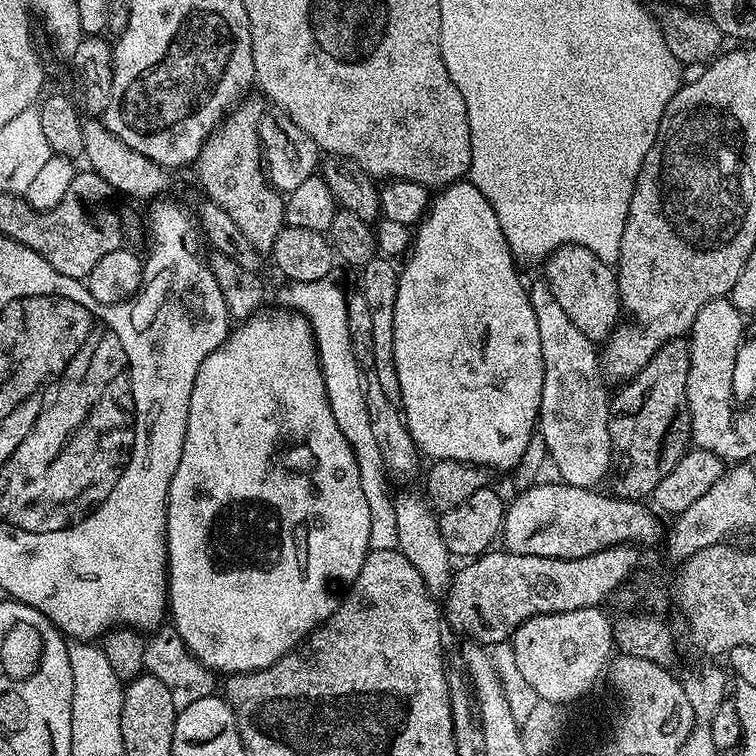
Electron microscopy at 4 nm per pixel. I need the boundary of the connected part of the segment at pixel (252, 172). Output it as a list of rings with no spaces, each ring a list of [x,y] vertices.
[[[252,99],[237,104],[221,119],[202,146],[194,168],[200,171],[200,184],[205,192],[203,195],[222,206],[226,214],[234,218],[238,230],[246,234],[257,251],[268,254],[274,246],[274,238],[278,238],[280,231],[286,227],[285,197],[268,183],[260,147],[260,104]]]

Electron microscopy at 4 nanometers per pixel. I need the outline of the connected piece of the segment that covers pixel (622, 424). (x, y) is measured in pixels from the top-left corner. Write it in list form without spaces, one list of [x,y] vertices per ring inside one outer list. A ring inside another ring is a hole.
[[[681,338],[671,340],[662,345],[654,354],[654,358],[650,358],[650,362],[646,362],[646,366],[642,371],[633,376],[631,380],[623,385],[624,388],[620,393],[613,395],[610,400],[610,411],[608,413],[608,429],[610,430],[610,442],[612,443],[612,468],[614,476],[616,472],[616,488],[615,495],[625,500],[640,500],[641,498],[651,497],[652,491],[658,486],[658,482],[662,482],[662,478],[666,474],[670,474],[670,470],[674,470],[674,466],[678,466],[678,462],[683,458],[685,452],[690,447],[690,433],[692,431],[692,423],[690,422],[690,414],[688,413],[688,399],[686,398],[686,378],[690,374],[690,350],[688,349],[687,339]]]

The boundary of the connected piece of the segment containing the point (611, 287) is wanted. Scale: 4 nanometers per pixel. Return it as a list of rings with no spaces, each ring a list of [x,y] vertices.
[[[563,244],[543,264],[543,279],[550,286],[554,298],[558,298],[562,311],[568,315],[570,322],[574,322],[574,326],[578,326],[578,330],[582,330],[582,334],[586,334],[590,341],[607,340],[622,320],[615,267],[602,262],[598,254],[581,244]]]

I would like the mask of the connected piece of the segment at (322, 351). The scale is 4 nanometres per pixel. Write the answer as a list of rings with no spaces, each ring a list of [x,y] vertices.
[[[335,279],[315,280],[314,282],[292,282],[280,292],[281,305],[305,316],[316,339],[316,353],[320,359],[320,369],[326,382],[328,401],[337,420],[345,425],[355,420],[363,421],[367,414],[365,383],[359,364],[351,348],[349,323],[347,322],[347,300],[345,290],[335,284]]]

